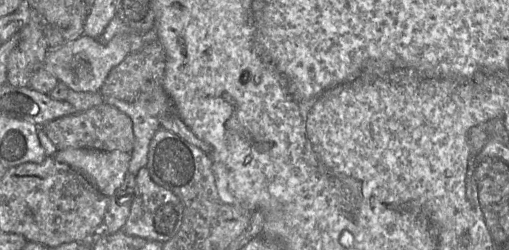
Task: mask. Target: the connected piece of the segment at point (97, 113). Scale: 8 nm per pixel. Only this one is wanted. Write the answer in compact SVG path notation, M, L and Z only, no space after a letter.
M103 103L84 112L76 112L52 120L41 129L57 148L97 149L100 151L121 151L131 153L134 148L134 132L131 118L116 107Z

